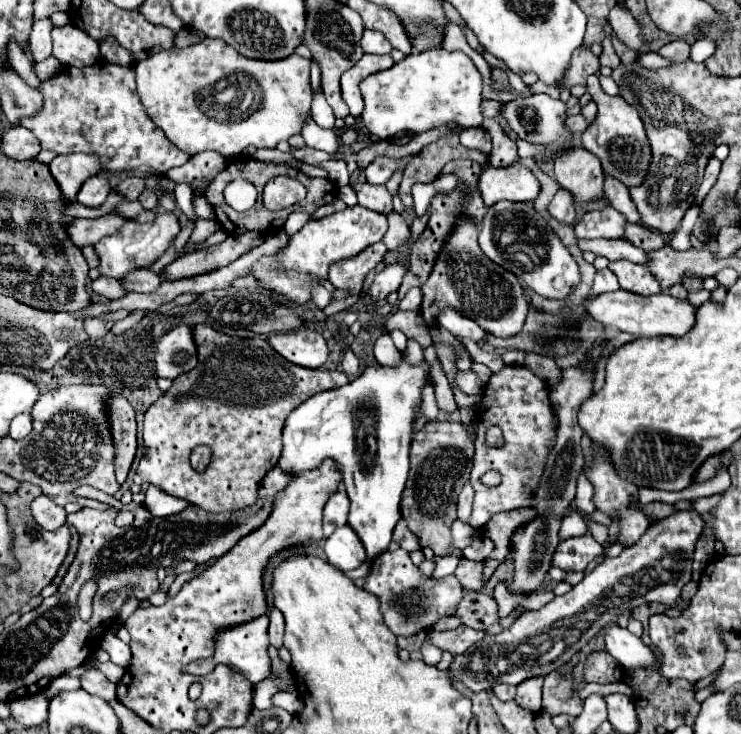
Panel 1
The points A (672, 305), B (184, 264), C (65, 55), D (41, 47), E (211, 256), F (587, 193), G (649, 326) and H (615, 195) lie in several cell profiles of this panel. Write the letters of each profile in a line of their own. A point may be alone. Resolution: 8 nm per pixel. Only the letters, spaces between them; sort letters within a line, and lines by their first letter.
A G
B E
C
D
F
H

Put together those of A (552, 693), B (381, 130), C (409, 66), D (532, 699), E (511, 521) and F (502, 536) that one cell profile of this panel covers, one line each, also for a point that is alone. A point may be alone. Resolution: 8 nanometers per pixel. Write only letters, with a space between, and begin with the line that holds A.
A
B C
D
E F

